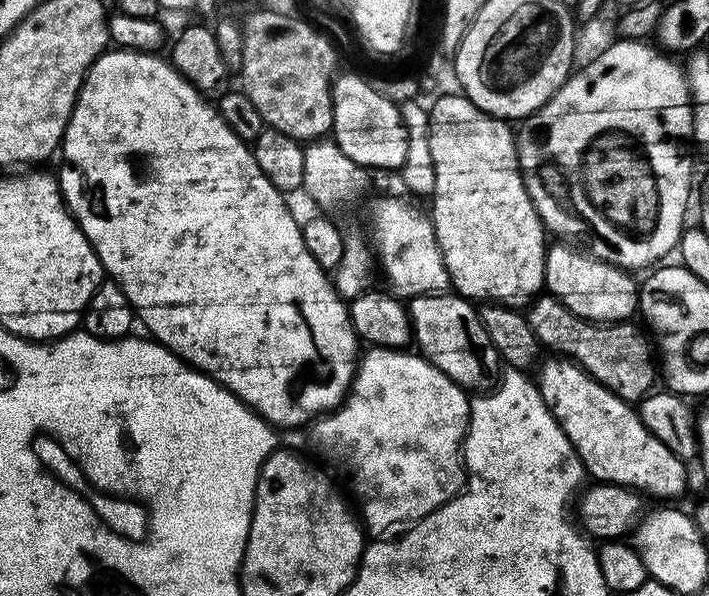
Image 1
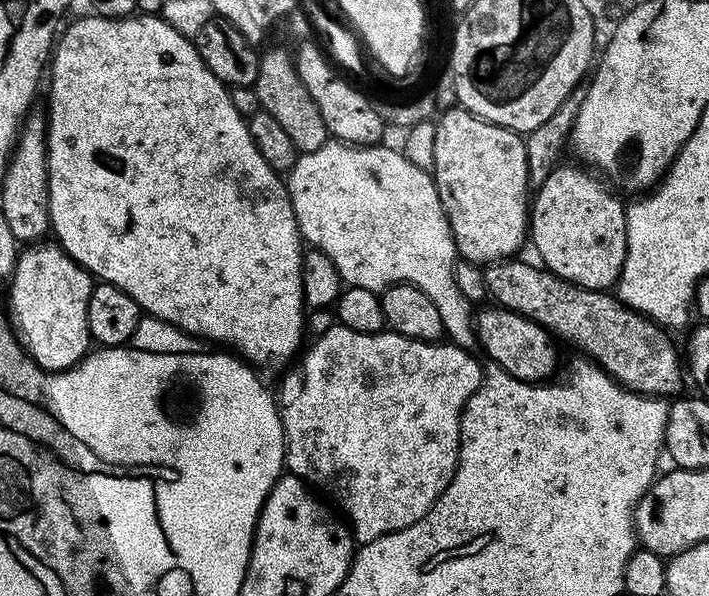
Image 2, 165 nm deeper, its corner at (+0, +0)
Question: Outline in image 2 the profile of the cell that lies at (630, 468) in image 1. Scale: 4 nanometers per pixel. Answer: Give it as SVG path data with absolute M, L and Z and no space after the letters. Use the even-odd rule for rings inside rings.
M491 306L481 307L474 316L474 340L480 348L493 360L495 367L501 372L510 374L519 380L544 382L556 368L556 352L548 345L550 333L543 326L529 320L523 314L512 312L508 308Z

